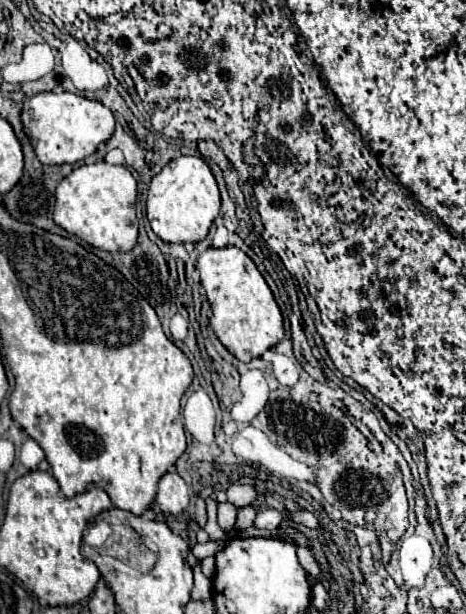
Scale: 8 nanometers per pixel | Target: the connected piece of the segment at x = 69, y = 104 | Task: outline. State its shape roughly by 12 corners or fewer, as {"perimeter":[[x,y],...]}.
{"perimeter":[[45,91],[23,129],[45,165],[77,163],[115,131],[103,103]]}

